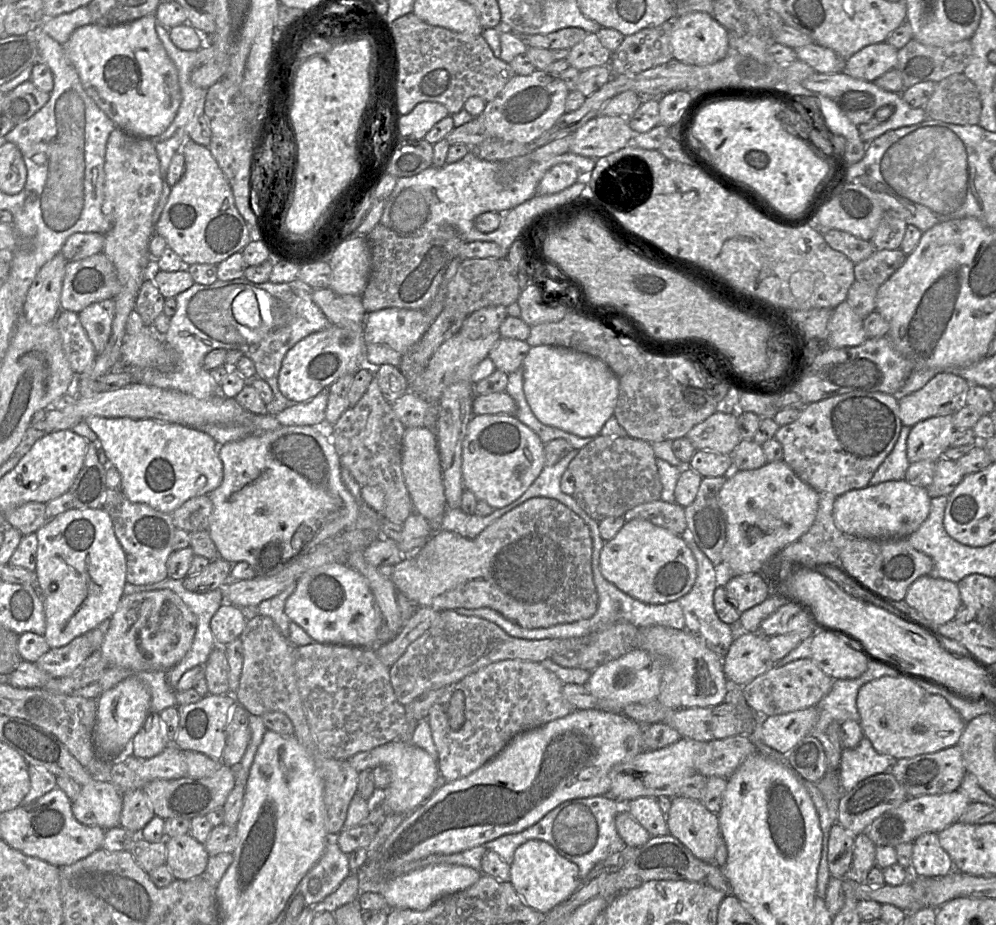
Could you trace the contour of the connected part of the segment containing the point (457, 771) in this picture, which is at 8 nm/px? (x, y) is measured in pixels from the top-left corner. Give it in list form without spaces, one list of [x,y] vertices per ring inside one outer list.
[[[503,660],[447,687],[426,718],[438,754],[440,783],[469,775],[495,757],[517,734],[573,712],[574,707],[563,697],[563,685],[540,663]]]

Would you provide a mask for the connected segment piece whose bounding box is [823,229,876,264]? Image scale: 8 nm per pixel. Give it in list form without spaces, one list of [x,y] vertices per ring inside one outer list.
[[[837,229],[826,231],[823,237],[832,249],[846,255],[854,264],[868,258],[876,250],[870,240]]]

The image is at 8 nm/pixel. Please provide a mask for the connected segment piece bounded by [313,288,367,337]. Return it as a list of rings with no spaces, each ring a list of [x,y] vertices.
[[[330,288],[314,289],[313,301],[332,325],[347,329],[362,337],[366,311],[361,296],[340,295]]]

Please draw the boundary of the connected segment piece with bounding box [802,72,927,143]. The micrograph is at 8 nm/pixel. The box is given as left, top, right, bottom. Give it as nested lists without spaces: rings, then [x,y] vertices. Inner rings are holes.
[[[815,72],[802,82],[803,87],[831,98],[857,127],[860,137],[866,143],[884,133],[898,128],[919,124],[927,119],[923,107],[914,108],[908,104],[902,93],[894,93],[880,88],[875,81],[853,78],[844,72]]]

